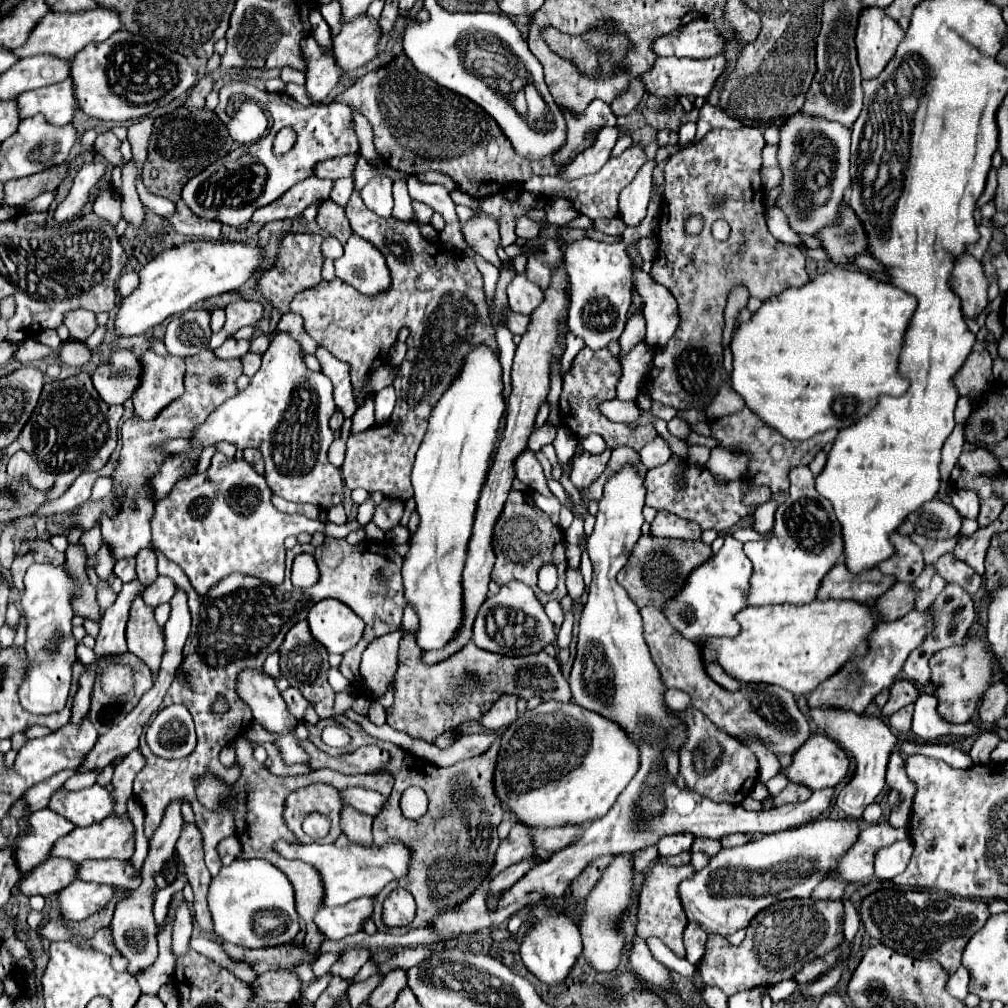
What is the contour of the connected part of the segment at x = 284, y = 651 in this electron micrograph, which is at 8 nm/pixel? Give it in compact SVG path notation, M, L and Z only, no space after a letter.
M299 621L297 625L291 627L281 645L281 673L289 681L289 685L301 689L301 693L315 703L319 719L329 719L333 715L335 705L335 691L327 681L327 671L329 671L329 651L321 643L317 643L317 639L311 635L307 621Z

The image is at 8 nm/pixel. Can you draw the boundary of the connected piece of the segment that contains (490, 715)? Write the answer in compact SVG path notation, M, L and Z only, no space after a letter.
M517 695L499 697L493 707L481 717L481 725L489 731L501 731L501 727L509 727L517 719Z

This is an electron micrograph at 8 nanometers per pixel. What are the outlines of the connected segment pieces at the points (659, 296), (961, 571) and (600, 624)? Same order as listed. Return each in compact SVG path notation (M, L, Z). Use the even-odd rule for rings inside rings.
M633 267L633 275L635 275L635 289L645 303L643 309L647 321L645 341L651 347L665 347L679 327L677 301L663 285L655 283L647 273L637 271Z
M953 553L941 555L935 563L933 569L945 579L961 585L969 595L975 595L981 587L981 575L977 575L967 563L959 561Z
M623 467L613 475L607 485L603 499L599 501L597 521L591 537L587 539L587 553L593 563L593 583L589 589L587 603L581 611L579 621L579 639L577 639L577 657L571 669L571 693L573 701L589 711L601 713L611 721L617 721L627 729L637 741L637 733L645 731L647 735L659 737L663 743L663 729L673 733L673 749L679 749L685 733L683 725L671 717L665 709L663 693L665 685L661 683L659 669L653 665L649 647L643 639L643 623L639 607L627 595L627 591L615 581L615 575L627 563L633 545L641 537L645 489L643 479L633 467Z

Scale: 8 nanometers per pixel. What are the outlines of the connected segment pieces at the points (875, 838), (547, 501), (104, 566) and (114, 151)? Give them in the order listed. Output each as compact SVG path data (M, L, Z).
M879 821L879 823L873 823L873 825L865 827L861 831L857 843L839 861L833 877L843 879L849 885L871 877L877 849L889 847L895 841L903 841L907 837L909 837L907 827L893 827L889 821Z
M533 493L533 499L541 511L545 511L555 525L559 525L559 501L557 497L543 497L541 493Z
M102 544L99 551L97 551L97 555L87 557L87 565L95 569L95 573L101 581L107 581L113 575L115 561L113 561L113 557L109 557L109 549L105 549L105 544Z
M113 131L99 133L97 139L95 139L95 151L101 153L103 157L115 157L115 159L113 159L115 165L121 165L121 161L119 161L119 157L121 157L119 145L121 145L121 141L115 137Z

